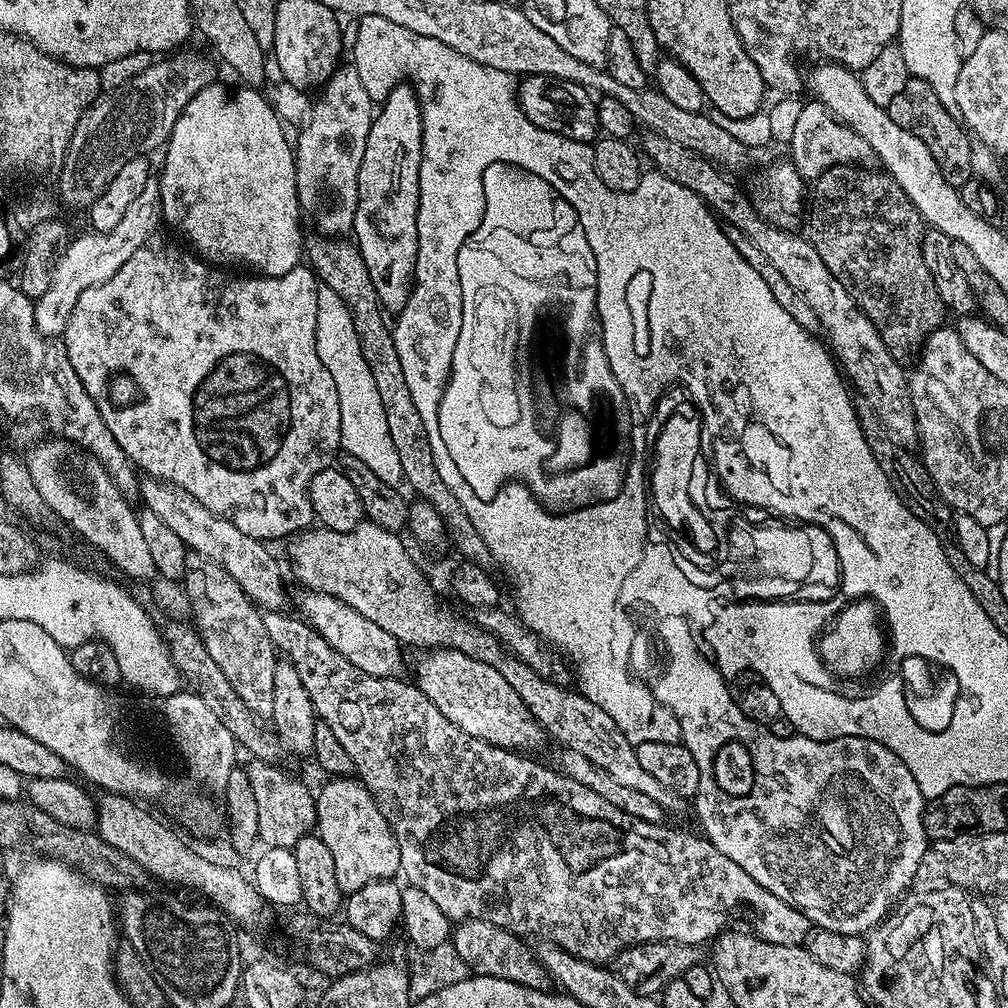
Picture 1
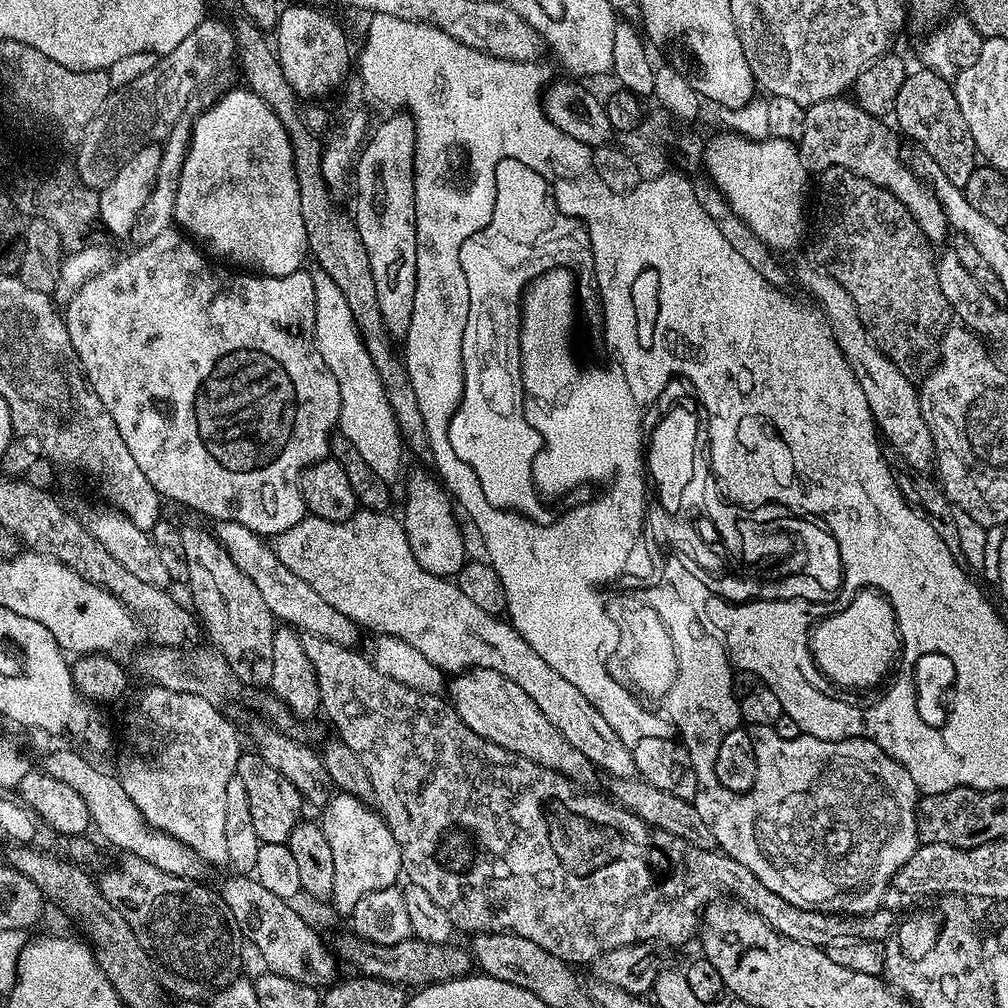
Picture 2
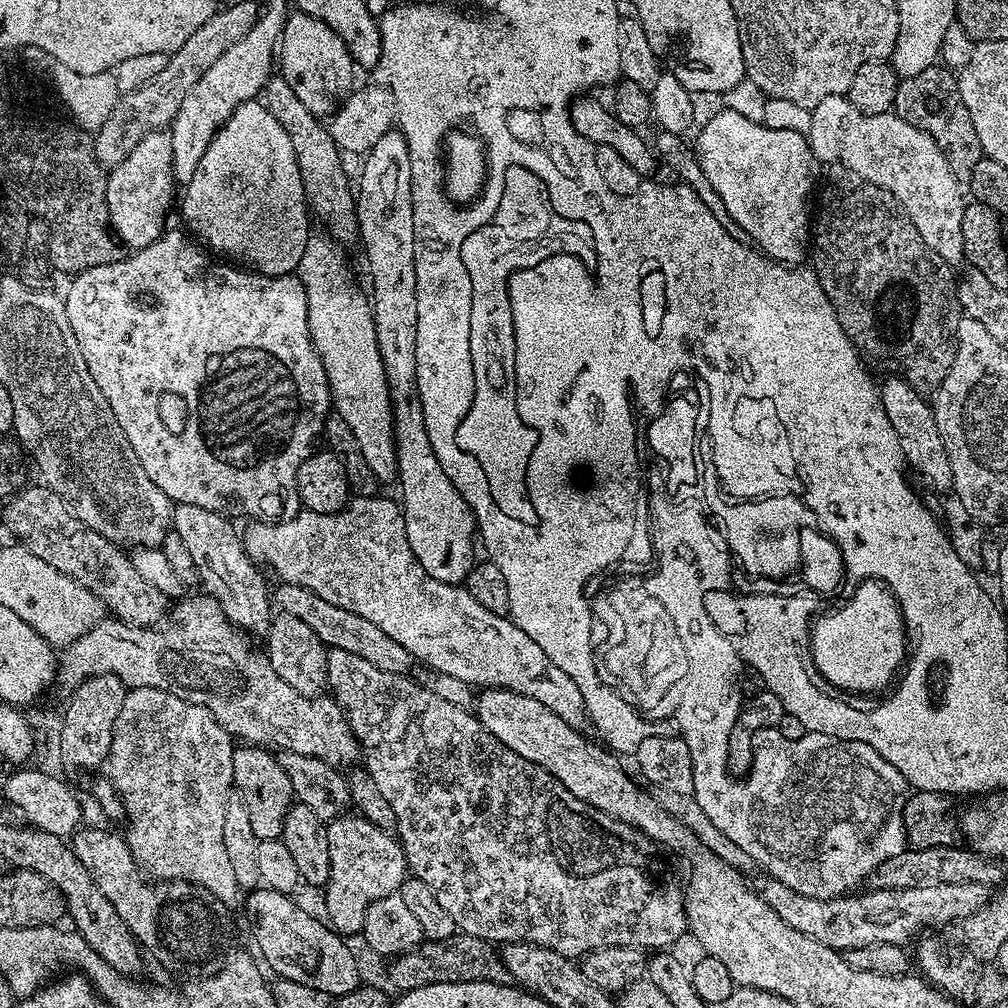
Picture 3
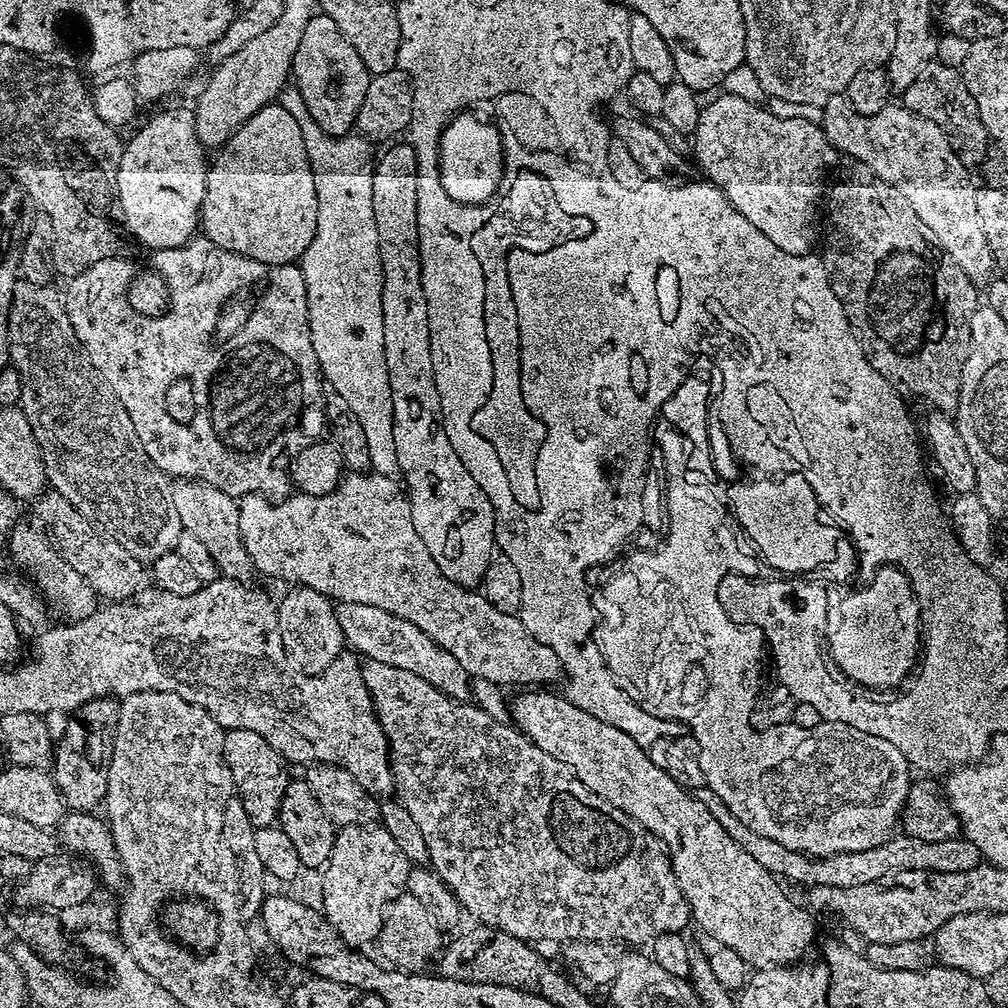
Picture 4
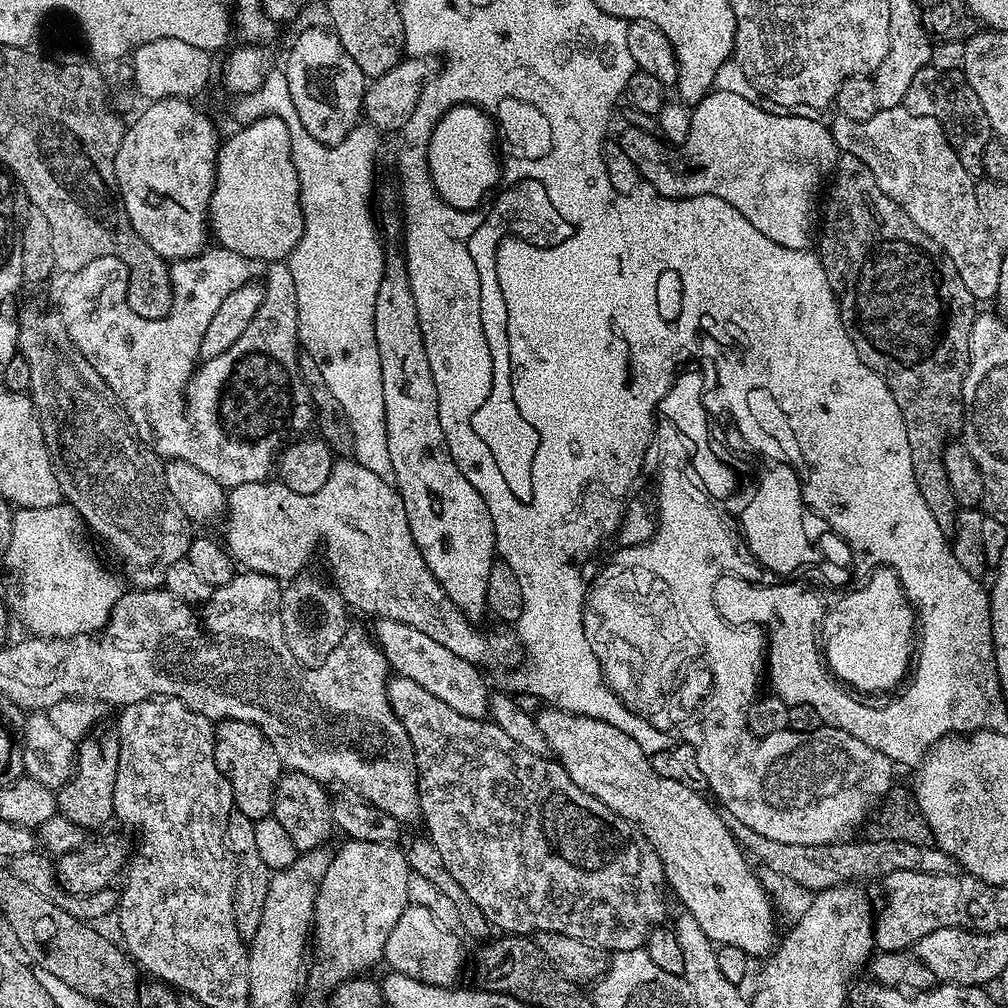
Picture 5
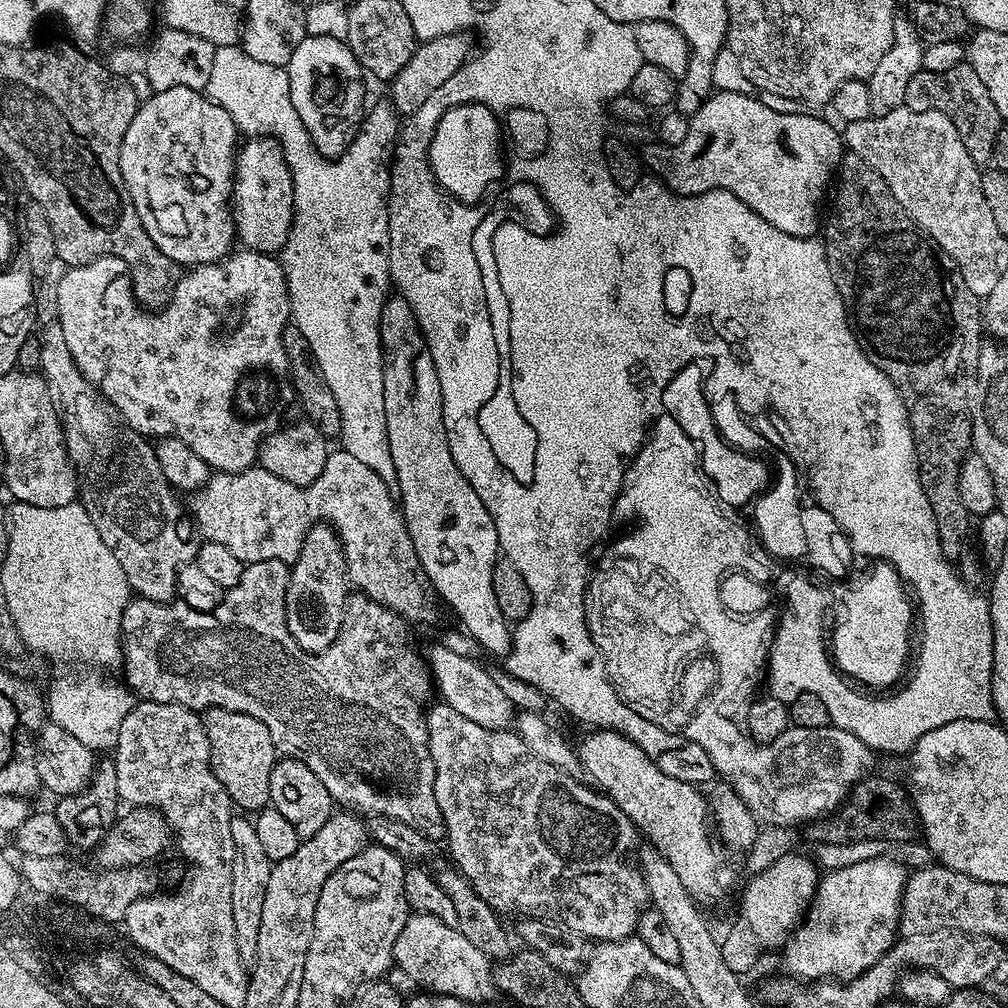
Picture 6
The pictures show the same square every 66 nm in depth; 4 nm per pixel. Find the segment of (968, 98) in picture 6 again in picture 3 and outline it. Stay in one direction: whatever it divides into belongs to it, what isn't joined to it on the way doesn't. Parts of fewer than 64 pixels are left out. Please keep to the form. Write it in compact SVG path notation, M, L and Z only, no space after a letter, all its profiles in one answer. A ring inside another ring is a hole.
M933 66L922 70L922 74L901 79L894 111L910 126L918 126L934 138L956 177L968 178L982 159L978 134L974 134L974 122L970 122L970 110L962 102L960 82L953 69Z

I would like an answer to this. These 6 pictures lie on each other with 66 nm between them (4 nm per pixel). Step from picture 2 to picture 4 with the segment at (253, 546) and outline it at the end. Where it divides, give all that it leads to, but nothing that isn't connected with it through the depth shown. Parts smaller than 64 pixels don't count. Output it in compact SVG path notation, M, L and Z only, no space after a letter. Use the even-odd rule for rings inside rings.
M336 604L334 609L345 645L363 659L381 662L383 665L414 674L453 700L462 702L469 697L472 686L468 684L468 674L462 670L454 657L438 647L413 624L406 623L392 614L386 614L376 606Z

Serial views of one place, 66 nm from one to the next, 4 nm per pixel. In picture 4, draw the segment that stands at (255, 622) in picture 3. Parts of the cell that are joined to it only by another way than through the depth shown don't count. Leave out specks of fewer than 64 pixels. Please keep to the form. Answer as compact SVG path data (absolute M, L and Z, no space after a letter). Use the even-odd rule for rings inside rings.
M196 482L173 483L170 491L174 510L178 510L181 529L187 535L196 538L198 542L202 542L202 546L206 546L210 558L214 558L219 575L239 582L251 581L254 569L238 530L239 503L217 488L201 486Z

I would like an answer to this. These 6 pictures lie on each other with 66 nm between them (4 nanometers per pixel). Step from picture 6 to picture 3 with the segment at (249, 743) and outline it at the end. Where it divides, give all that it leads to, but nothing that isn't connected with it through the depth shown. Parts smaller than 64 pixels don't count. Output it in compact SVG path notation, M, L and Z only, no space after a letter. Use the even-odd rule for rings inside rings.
M240 746L232 753L234 758L232 783L235 791L240 793L242 802L246 802L250 826L259 841L278 840L283 837L286 814L294 803L290 778L286 778L286 770L282 770L279 759L267 751L269 749L264 746Z

